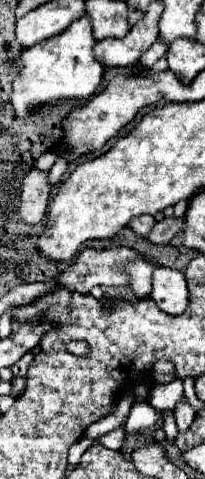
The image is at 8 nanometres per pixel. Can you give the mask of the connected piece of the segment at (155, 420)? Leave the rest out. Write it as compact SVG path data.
M137 401L131 407L131 413L125 425L125 435L137 435L143 431L151 431L159 423L163 423L163 411L153 409L147 401Z

